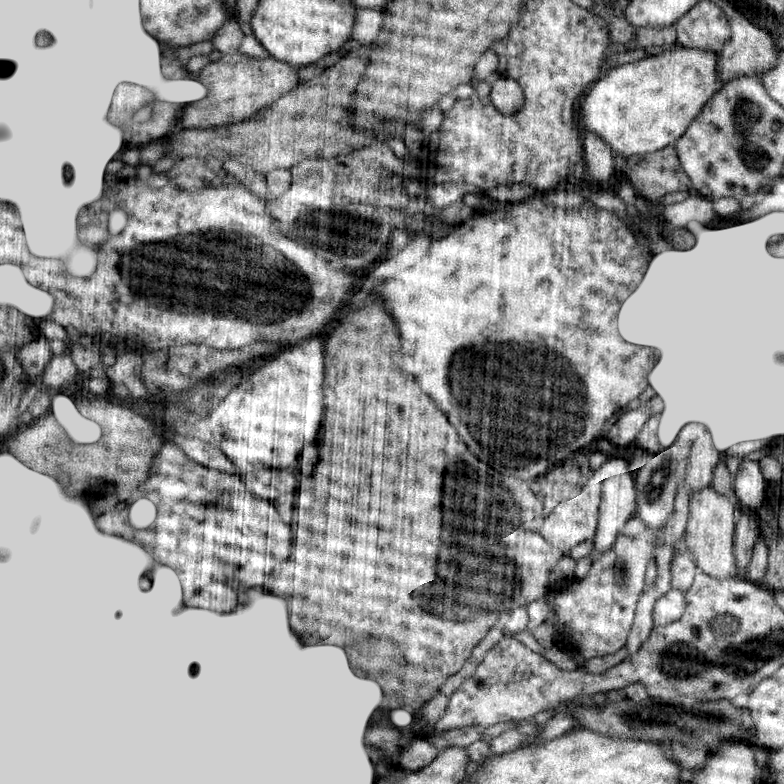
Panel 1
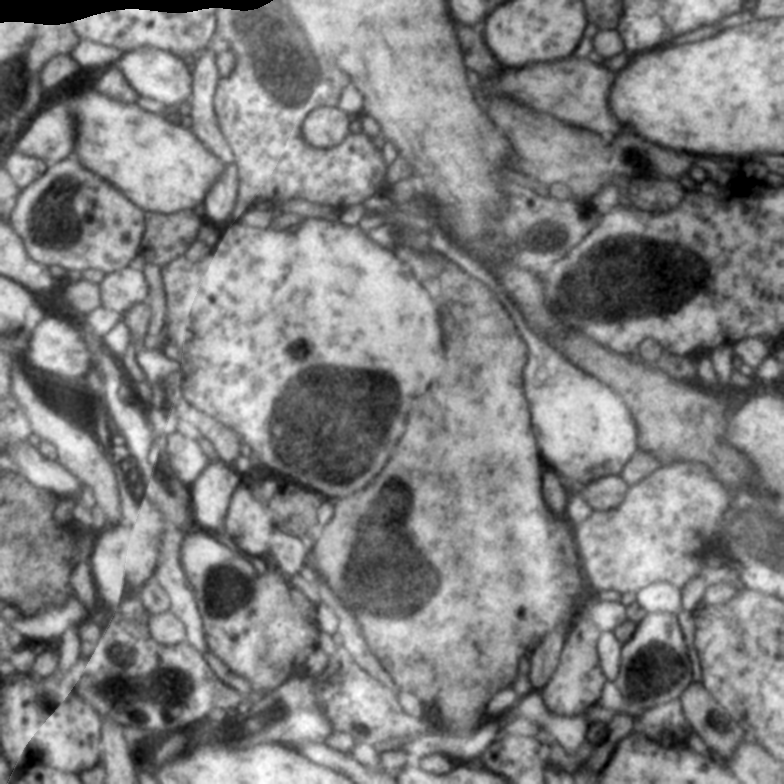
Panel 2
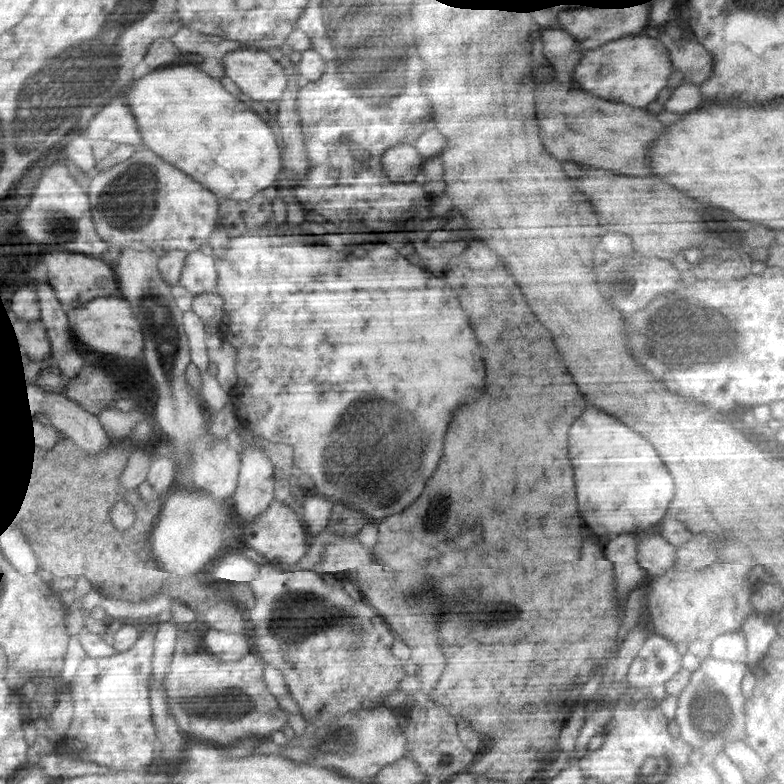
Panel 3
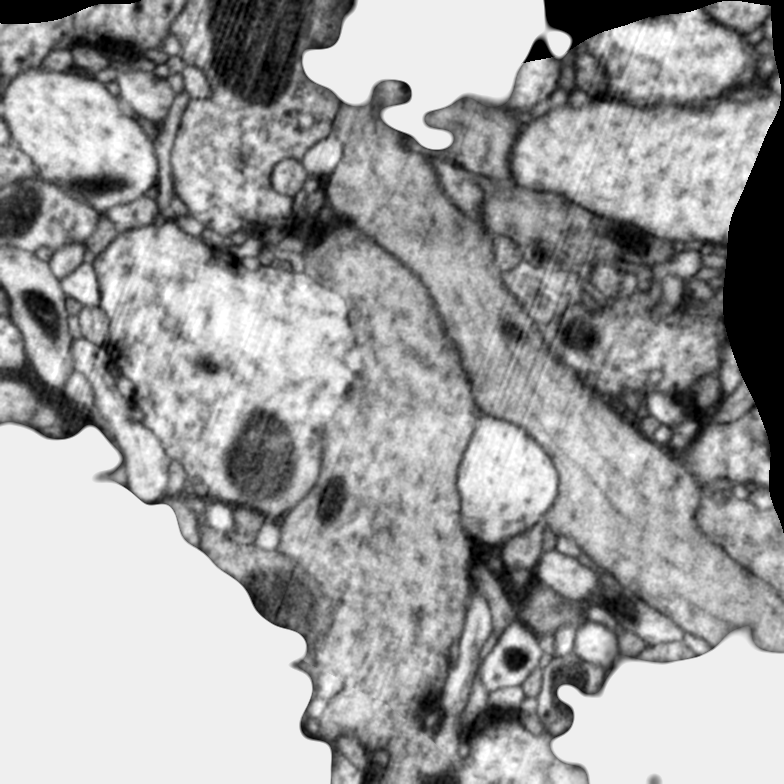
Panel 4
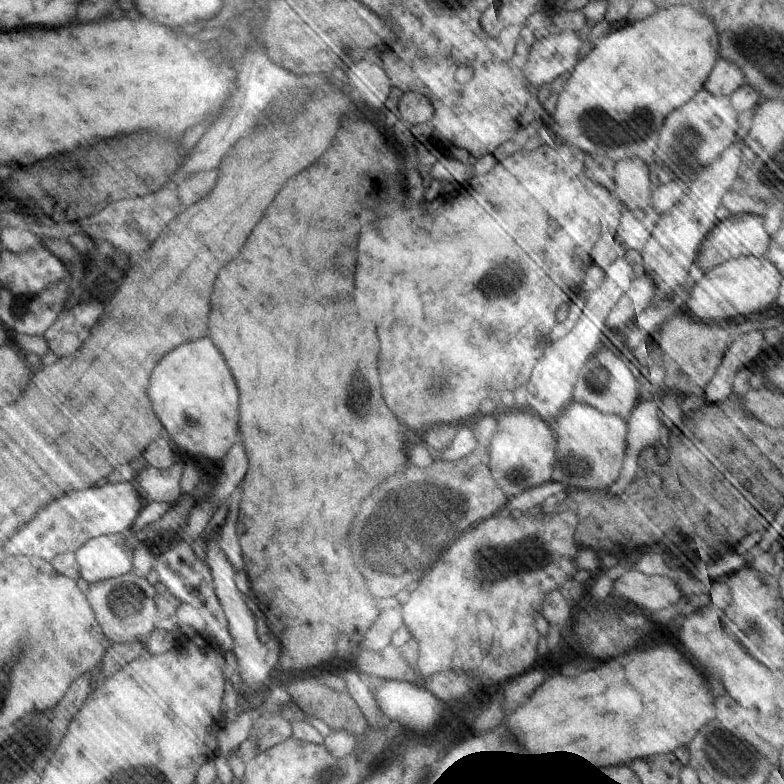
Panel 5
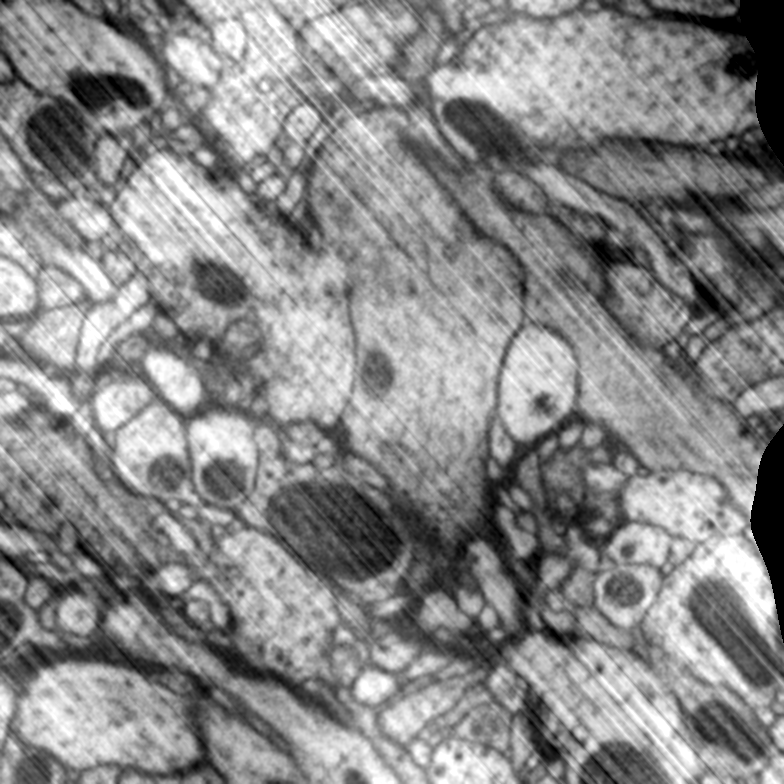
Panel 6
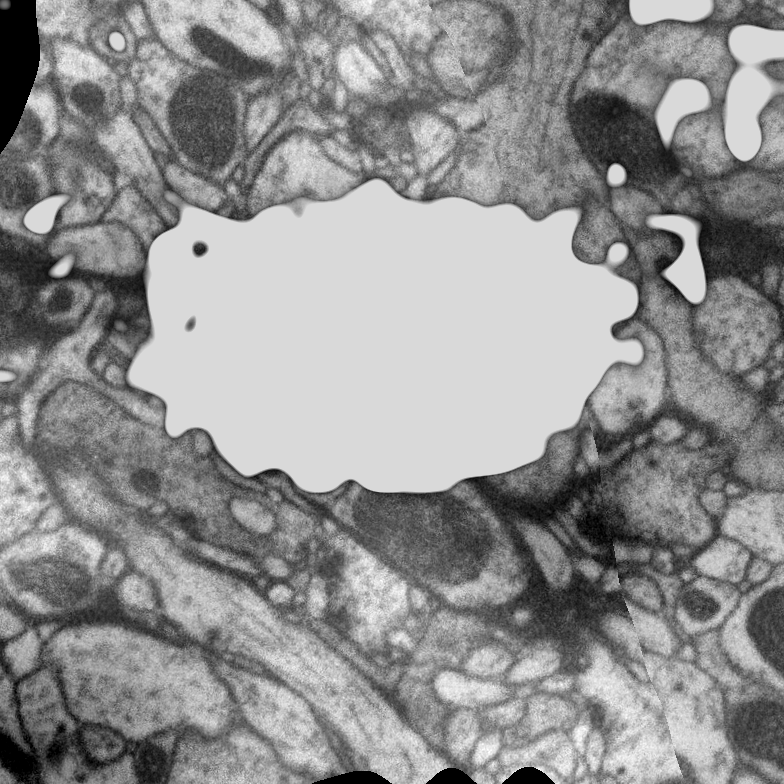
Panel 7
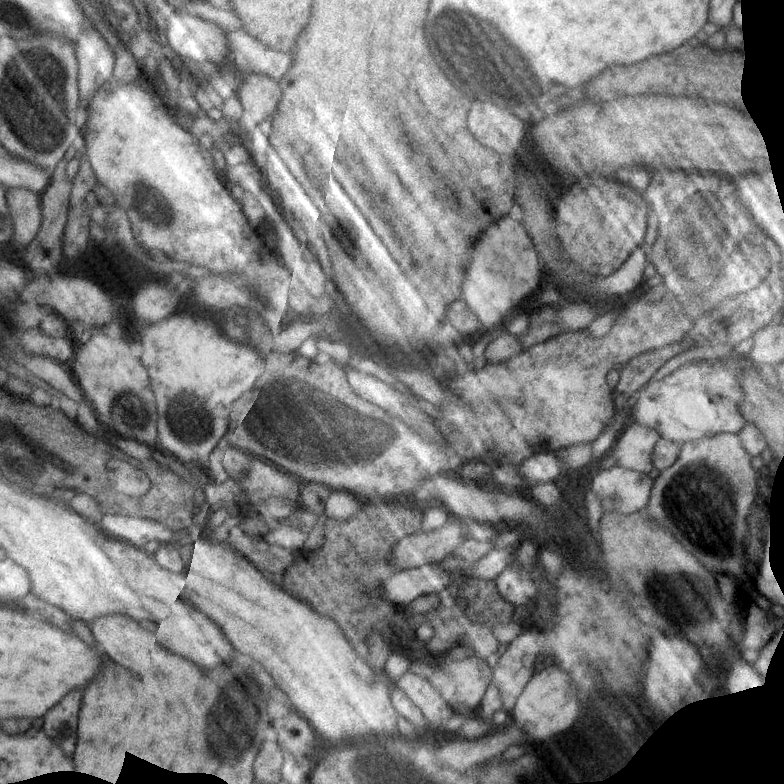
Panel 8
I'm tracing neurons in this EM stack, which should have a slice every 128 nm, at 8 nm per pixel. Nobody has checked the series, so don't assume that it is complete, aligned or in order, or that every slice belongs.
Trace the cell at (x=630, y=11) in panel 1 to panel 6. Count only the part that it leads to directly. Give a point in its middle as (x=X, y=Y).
(x=197, y=62)

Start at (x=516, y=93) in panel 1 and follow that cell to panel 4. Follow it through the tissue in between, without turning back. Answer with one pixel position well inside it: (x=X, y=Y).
(x=288, y=178)

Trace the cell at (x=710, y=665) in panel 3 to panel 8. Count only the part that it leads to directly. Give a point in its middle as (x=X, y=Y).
(x=622, y=491)

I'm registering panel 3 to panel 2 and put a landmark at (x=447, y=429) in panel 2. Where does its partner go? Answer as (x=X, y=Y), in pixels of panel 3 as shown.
(x=490, y=470)

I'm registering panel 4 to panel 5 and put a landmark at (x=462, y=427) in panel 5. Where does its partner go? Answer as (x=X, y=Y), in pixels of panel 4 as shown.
(x=237, y=504)

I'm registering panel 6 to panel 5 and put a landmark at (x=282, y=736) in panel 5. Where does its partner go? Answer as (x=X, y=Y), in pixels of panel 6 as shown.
(x=469, y=733)

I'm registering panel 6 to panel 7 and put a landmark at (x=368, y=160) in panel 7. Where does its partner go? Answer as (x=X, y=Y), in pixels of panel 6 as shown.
(x=238, y=163)

